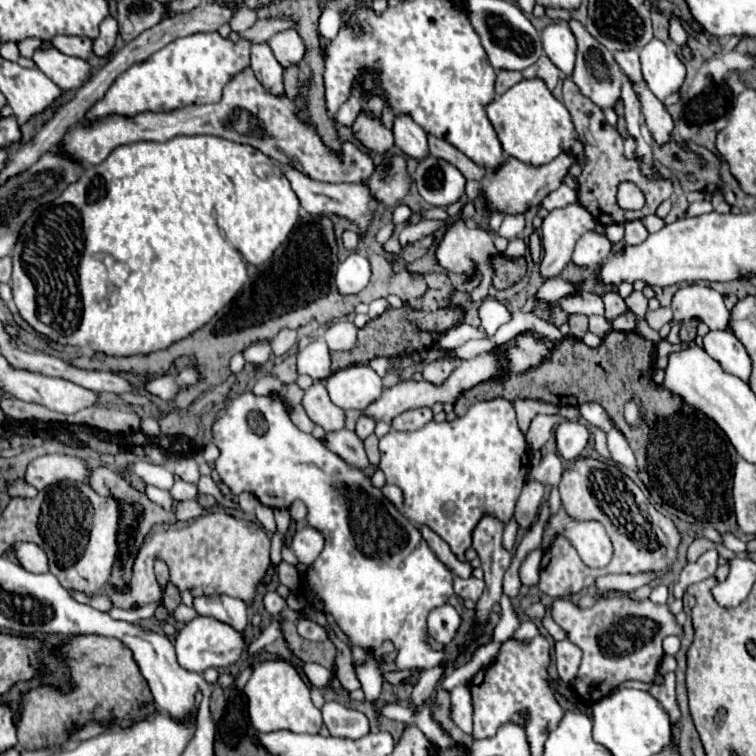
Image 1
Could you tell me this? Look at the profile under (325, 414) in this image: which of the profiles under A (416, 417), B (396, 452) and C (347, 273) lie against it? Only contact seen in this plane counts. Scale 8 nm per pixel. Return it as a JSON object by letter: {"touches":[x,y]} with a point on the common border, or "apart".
{"A":"apart","B":"apart","C":"apart"}

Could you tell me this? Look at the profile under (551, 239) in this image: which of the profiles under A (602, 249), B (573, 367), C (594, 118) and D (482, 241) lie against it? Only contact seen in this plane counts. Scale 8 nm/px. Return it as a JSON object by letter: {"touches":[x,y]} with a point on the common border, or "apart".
{"A":{"touches":[576,241]},"B":"apart","C":{"touches":[587,211]},"D":"apart"}

